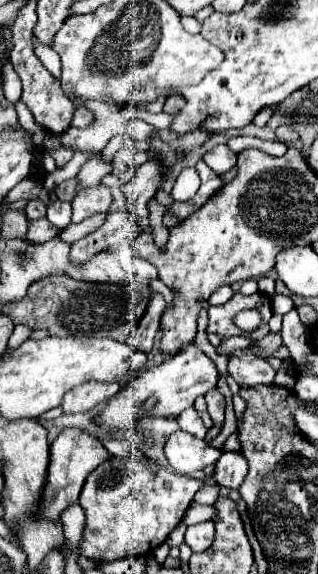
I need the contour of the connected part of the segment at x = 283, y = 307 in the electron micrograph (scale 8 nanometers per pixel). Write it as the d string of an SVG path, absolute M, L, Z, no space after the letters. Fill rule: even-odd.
M274 295L274 297L272 297L272 309L274 309L274 313L284 315L284 313L288 313L292 307L294 307L294 305L292 305L292 299L290 299L290 297L286 297L286 295Z

